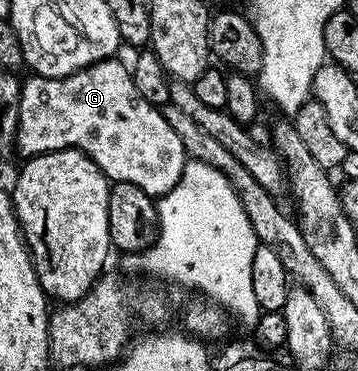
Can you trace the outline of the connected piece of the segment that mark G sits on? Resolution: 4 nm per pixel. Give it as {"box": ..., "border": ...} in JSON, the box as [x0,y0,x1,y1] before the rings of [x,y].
{"box":[16,57,187,197],"border":[[[117,57],[104,59],[98,63],[93,63],[89,67],[84,67],[82,71],[76,71],[74,75],[65,75],[62,79],[49,79],[46,75],[30,74],[28,76],[30,79],[28,80],[26,78],[21,84],[21,104],[19,105],[16,150],[18,152],[22,151],[22,156],[32,157],[34,155],[45,155],[49,151],[68,151],[70,149],[76,149],[87,155],[92,163],[104,173],[106,179],[113,183],[139,185],[139,189],[143,189],[147,194],[160,197],[167,194],[181,179],[181,174],[187,162],[187,156],[183,149],[183,141],[179,141],[179,133],[175,133],[175,129],[171,129],[171,125],[167,125],[167,121],[161,115],[160,110],[145,100],[139,93],[139,89],[135,89],[132,70],[130,70],[126,64],[124,67],[119,60],[120,58]]]}

